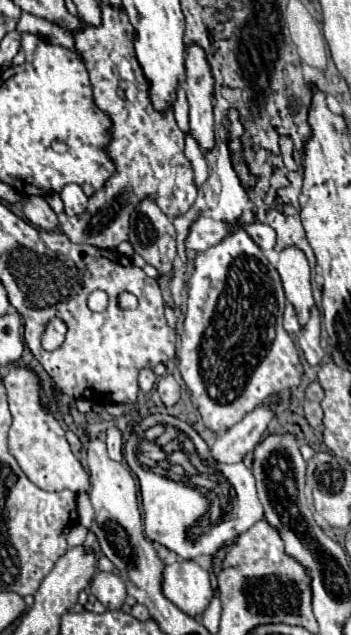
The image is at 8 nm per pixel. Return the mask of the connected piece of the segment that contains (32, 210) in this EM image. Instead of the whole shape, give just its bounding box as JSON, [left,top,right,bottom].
[24,196,60,232]

